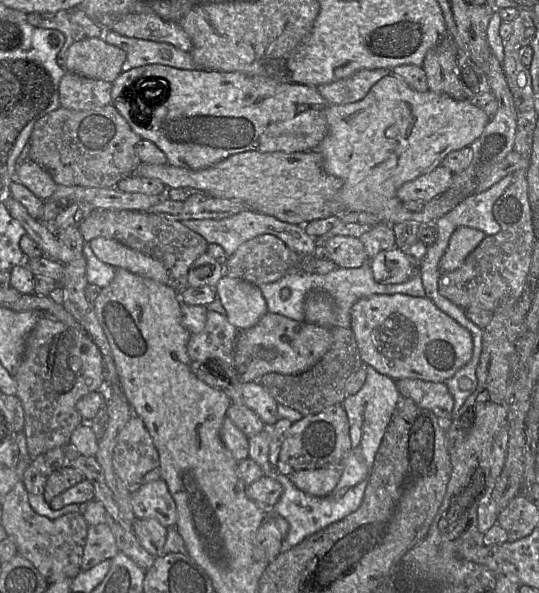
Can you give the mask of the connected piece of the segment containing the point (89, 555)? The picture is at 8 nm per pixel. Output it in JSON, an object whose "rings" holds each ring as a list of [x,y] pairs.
{"rings":[[[108,524],[89,526],[81,570],[87,571],[104,560],[111,560],[118,552],[115,537]]]}

